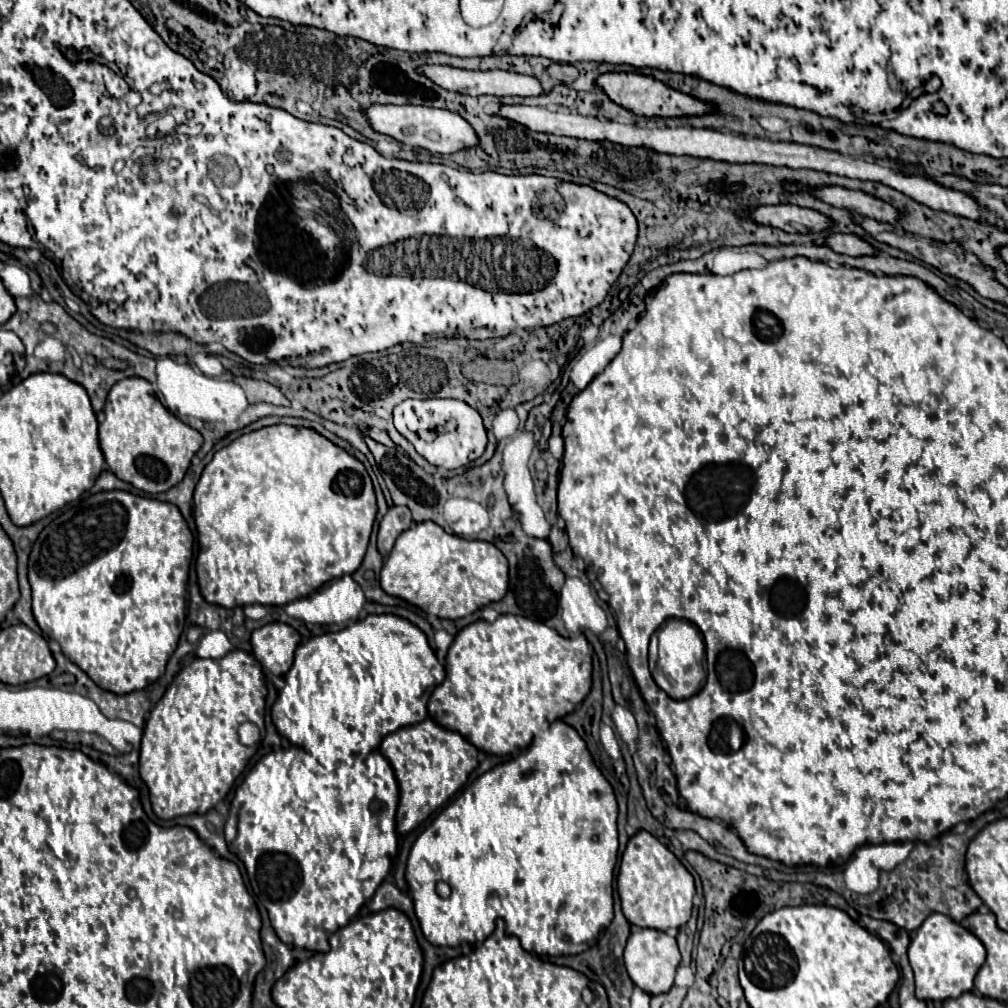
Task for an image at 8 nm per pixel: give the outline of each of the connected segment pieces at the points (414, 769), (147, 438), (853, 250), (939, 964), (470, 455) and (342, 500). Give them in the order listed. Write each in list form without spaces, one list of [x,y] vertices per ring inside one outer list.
[[[424,719],[422,723],[398,729],[396,733],[384,737],[380,743],[380,753],[386,757],[386,751],[400,787],[396,811],[396,831],[400,835],[412,831],[434,811],[438,811],[450,797],[454,797],[478,765],[478,749],[460,737],[460,733],[436,725],[432,719]]]
[[[126,377],[110,389],[104,415],[100,447],[108,469],[144,493],[162,493],[178,485],[202,445],[202,435],[168,413],[154,395],[152,385],[140,377]]]
[[[830,233],[826,239],[824,239],[824,245],[836,253],[844,253],[844,255],[852,255],[852,257],[858,257],[858,255],[874,255],[878,253],[872,245],[868,245],[866,241],[862,241],[860,237],[856,235],[846,235],[846,233]]]
[[[932,913],[914,931],[908,947],[908,959],[916,977],[916,997],[944,1001],[972,991],[974,977],[986,959],[986,949],[982,941],[966,931],[960,923],[942,913]]]
[[[404,399],[394,409],[394,425],[432,465],[458,469],[478,459],[486,449],[486,429],[480,413],[458,399]]]
[[[272,425],[272,427],[262,427],[258,431],[246,433],[214,453],[212,461],[204,467],[202,477],[200,477],[196,491],[194,491],[194,521],[196,521],[196,531],[198,531],[196,573],[198,573],[200,593],[208,603],[220,605],[226,609],[254,605],[254,603],[286,605],[288,601],[306,597],[308,593],[316,591],[320,585],[326,585],[328,581],[342,577],[342,575],[352,575],[360,567],[366,547],[368,547],[370,533],[372,533],[376,509],[378,507],[376,507],[374,487],[372,487],[372,481],[370,481],[364,465],[356,457],[348,455],[344,449],[336,447],[332,441],[318,435],[316,431],[304,429],[304,427],[296,429],[290,425]]]

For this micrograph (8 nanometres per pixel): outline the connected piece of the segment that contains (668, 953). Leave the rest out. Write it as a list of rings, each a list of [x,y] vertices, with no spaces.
[[[634,929],[624,949],[624,963],[636,987],[640,987],[648,995],[660,995],[660,993],[668,993],[668,989],[674,983],[674,973],[680,963],[680,951],[678,951],[676,939],[664,931]]]

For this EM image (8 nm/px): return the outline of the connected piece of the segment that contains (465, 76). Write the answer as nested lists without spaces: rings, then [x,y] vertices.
[[[422,65],[416,69],[416,73],[424,73],[424,77],[428,77],[430,81],[434,81],[436,85],[448,89],[448,91],[456,91],[462,95],[496,95],[496,97],[504,97],[504,95],[520,95],[520,97],[528,97],[528,95],[540,95],[540,83],[536,77],[530,75],[520,75],[520,73],[512,73],[512,71],[466,71],[466,69],[456,69],[456,67],[448,67],[448,65]]]

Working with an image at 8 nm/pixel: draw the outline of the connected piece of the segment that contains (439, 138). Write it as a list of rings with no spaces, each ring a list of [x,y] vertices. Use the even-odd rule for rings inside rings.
[[[370,105],[364,109],[364,117],[368,119],[370,127],[378,133],[390,135],[396,141],[410,145],[410,147],[422,147],[430,153],[448,155],[464,147],[472,147],[478,143],[474,129],[464,121],[458,113],[452,113],[448,109],[436,109],[436,107],[418,107],[418,105]]]

